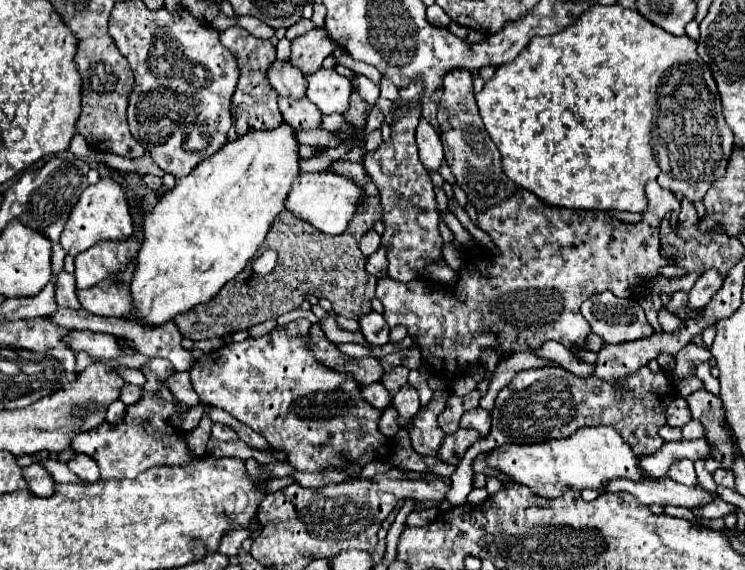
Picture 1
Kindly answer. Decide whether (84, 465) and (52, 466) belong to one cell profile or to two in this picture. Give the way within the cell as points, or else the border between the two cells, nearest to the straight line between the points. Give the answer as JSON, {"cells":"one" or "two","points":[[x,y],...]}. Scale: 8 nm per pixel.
{"cells":"two","points":[[67,464],[68,468],[80,480],[83,481]]}

